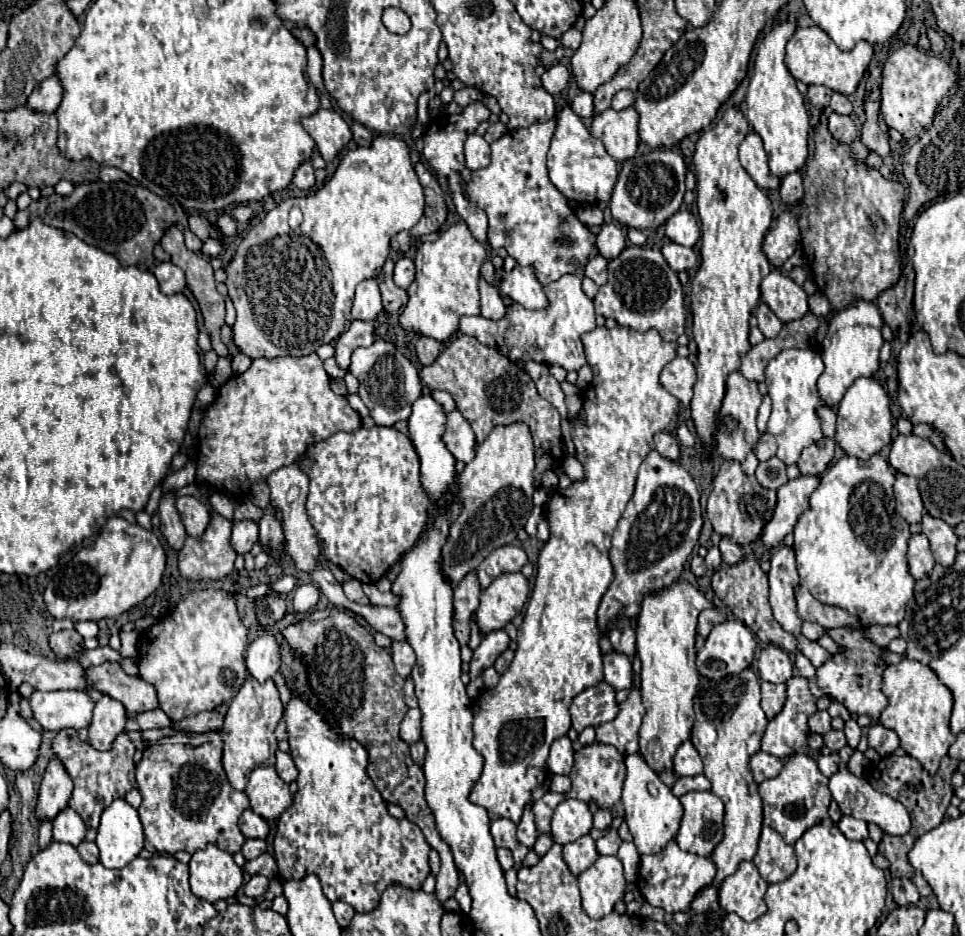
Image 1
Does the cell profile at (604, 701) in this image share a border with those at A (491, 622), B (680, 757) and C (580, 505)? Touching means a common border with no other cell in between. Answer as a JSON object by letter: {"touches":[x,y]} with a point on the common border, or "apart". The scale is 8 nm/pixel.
{"A":"apart","B":"apart","C":{"touches":[575,696]}}

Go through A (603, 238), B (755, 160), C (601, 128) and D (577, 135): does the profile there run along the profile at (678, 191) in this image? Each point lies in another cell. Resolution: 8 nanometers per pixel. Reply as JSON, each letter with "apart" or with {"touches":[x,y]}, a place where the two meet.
{"A":{"touches":[620,224]},"B":"apart","C":{"touches":[628,158]},"D":{"touches":[615,182]}}

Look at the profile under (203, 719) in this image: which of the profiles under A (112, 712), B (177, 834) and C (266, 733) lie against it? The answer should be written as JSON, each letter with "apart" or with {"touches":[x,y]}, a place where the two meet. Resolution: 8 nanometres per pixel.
{"A":"apart","B":{"touches":[209,731]},"C":{"touches":[223,722]}}

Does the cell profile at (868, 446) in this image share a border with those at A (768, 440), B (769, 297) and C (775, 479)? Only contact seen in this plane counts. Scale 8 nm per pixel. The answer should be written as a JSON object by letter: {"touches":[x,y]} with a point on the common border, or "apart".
{"A":"apart","B":"apart","C":"apart"}

